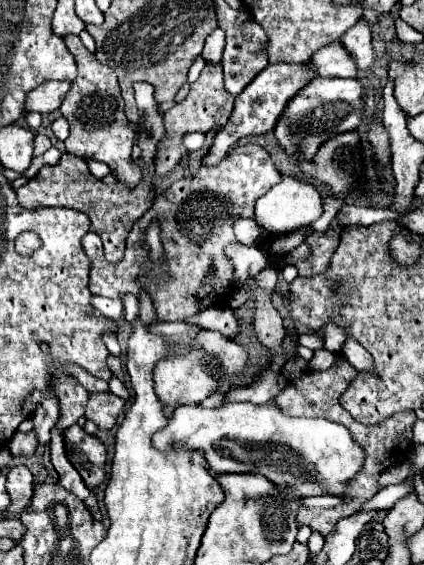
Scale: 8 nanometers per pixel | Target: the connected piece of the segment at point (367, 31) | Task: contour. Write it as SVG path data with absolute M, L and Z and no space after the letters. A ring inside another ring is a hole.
M364 19L357 21L354 27L350 27L350 29L340 37L340 41L342 41L342 45L346 47L346 51L350 51L352 57L366 57L368 61L374 59L371 27Z

